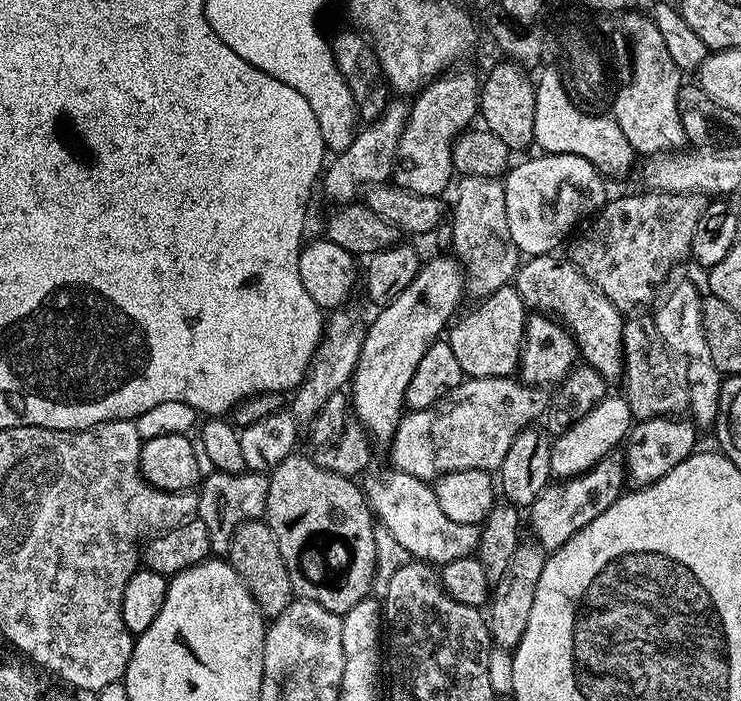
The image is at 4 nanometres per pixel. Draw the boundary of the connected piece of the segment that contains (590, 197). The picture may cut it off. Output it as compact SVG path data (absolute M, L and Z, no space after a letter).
M570 153L566 154L540 154L538 158L532 158L520 163L518 166L513 165L509 172L507 173L505 179L505 190L506 190L506 210L507 210L507 222L510 225L511 238L514 239L514 244L517 249L521 252L521 255L527 257L533 256L543 256L549 255L556 250L566 238L566 235L569 234L570 230L582 220L587 221L593 214L599 212L608 201L608 194L606 194L606 186L603 182L605 179L601 172L589 162L588 159L580 157L578 155L572 155Z

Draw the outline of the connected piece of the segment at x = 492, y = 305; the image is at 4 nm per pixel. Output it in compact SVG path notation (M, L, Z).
M514 286L499 288L475 307L473 312L466 313L464 317L461 315L446 332L450 350L454 350L454 358L458 358L458 366L462 366L468 378L511 377L520 363L524 323L529 317L518 290Z

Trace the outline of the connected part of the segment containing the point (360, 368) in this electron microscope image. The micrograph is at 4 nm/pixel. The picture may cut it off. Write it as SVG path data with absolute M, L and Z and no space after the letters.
M448 256L425 259L414 282L410 282L410 286L406 286L394 302L379 309L372 324L370 320L367 325L362 354L350 381L350 408L355 419L356 416L360 419L357 420L359 427L377 445L391 445L396 427L400 425L400 417L406 412L406 386L410 386L410 378L414 378L414 370L418 362L422 362L422 354L426 354L434 341L441 339L442 333L457 315L456 307L460 299L465 299L464 269L459 259Z

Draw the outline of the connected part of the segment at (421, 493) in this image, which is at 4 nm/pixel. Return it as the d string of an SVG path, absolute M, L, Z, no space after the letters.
M396 469L387 471L369 471L363 477L362 491L378 524L385 527L413 559L443 566L477 553L479 525L446 518L438 504L435 489L427 481Z

